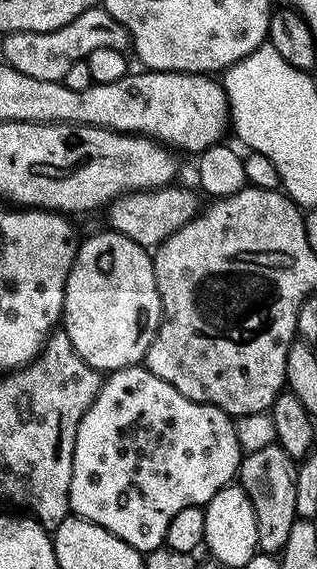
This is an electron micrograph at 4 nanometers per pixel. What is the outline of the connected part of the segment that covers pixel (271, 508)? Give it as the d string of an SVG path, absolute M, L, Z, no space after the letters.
M272 445L246 454L241 460L241 468L237 470L236 482L247 493L251 509L255 509L257 546L262 552L280 553L287 545L291 525L298 519L295 509L294 467L294 460L289 459L281 447Z

